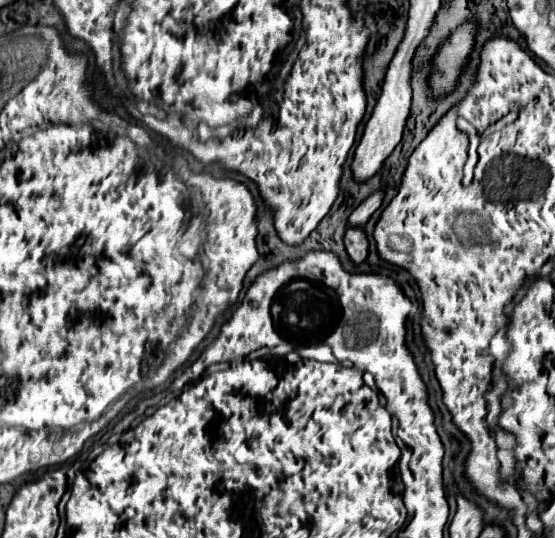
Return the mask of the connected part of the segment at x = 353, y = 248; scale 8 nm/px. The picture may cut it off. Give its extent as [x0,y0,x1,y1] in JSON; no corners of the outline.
[344,227,368,263]

